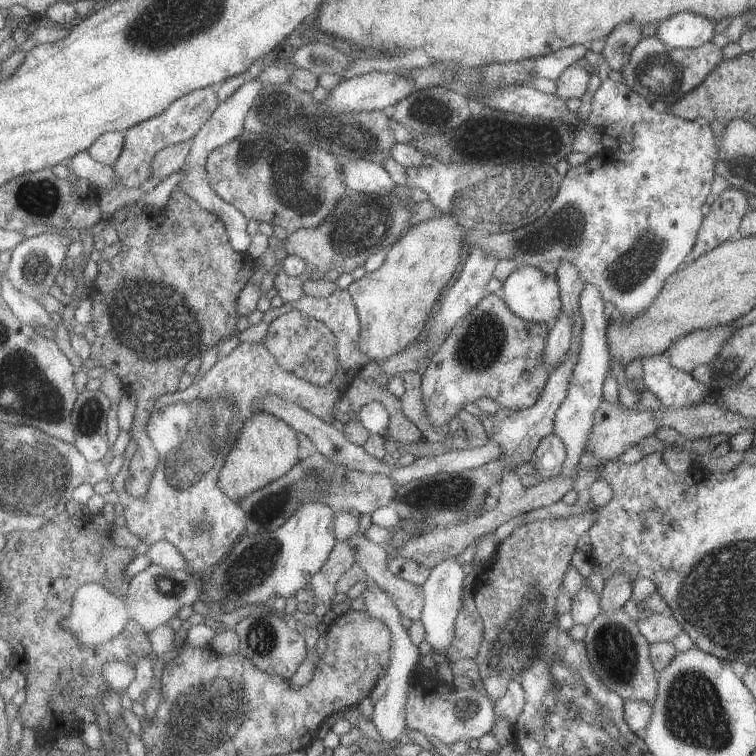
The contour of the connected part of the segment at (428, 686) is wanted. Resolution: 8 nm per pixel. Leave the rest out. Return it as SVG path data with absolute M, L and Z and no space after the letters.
M419 666L410 680L410 699L408 700L408 728L424 733L426 737L438 738L443 746L456 742L481 740L482 736L490 733L494 726L496 714L490 695L482 694L478 688L469 690L458 689L441 679L438 672L430 672Z

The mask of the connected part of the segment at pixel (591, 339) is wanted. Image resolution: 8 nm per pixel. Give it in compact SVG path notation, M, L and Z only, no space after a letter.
M585 284L580 294L579 305L583 316L583 334L578 354L578 364L572 372L572 378L568 382L566 398L556 411L554 420L554 434L562 440L567 457L563 463L561 474L564 478L575 478L578 473L576 465L580 462L580 455L588 445L590 432L594 426L594 414L600 408L603 401L603 384L610 371L610 352L608 352L608 338L606 338L606 326L608 321L604 316L604 303L602 294L592 284Z

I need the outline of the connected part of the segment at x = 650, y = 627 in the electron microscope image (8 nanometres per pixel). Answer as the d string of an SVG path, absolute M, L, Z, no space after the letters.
M649 612L637 620L640 632L650 644L657 642L673 642L683 631L680 623L670 613Z

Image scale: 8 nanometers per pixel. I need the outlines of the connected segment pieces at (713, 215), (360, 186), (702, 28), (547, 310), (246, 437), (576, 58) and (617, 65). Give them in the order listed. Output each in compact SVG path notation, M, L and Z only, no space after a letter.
M730 186L716 198L702 221L696 244L686 256L684 265L694 262L696 258L738 235L742 219L750 210L748 197L742 189Z
M345 159L343 167L346 184L355 191L390 196L398 188L394 176L380 162L368 159Z
M680 12L662 20L655 35L670 48L696 48L712 41L716 23L694 12Z
M524 266L518 267L514 272L512 272L505 280L503 284L503 299L506 304L517 313L518 316L522 317L524 320L530 322L552 322L560 316L562 312L562 302L561 302L561 292L558 284L558 280L555 276L547 275L542 269L536 268L534 266Z
M261 411L246 422L244 432L221 472L221 486L226 494L240 503L248 494L292 472L305 454L296 428L276 414Z
M590 44L572 45L558 49L549 55L544 55L533 60L536 75L557 81L562 72L572 63L582 62L584 54L590 50Z
M622 22L610 32L601 54L611 70L620 72L630 62L632 50L643 37L642 25L636 22Z

